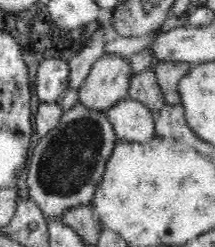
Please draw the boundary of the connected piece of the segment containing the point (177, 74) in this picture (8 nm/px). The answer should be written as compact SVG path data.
M155 63L152 71L157 78L157 86L161 90L167 105L179 105L178 81L189 71L190 63Z

